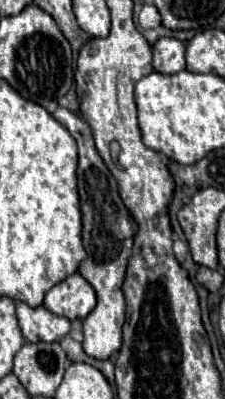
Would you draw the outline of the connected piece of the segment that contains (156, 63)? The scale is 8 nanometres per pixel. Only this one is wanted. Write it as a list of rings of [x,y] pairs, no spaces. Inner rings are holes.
[[[161,38],[153,46],[153,68],[161,74],[185,70],[185,44],[177,38]]]

